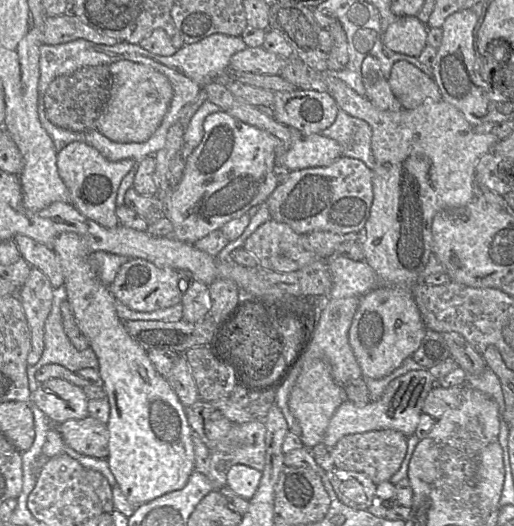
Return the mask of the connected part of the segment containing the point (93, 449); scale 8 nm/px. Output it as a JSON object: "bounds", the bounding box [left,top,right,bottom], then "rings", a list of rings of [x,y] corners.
{"bounds":[55,415,109,459],"rings":[[[88,415],[79,420],[67,420],[55,427],[61,434],[64,443],[76,452],[107,459],[109,454],[107,424]]]}

